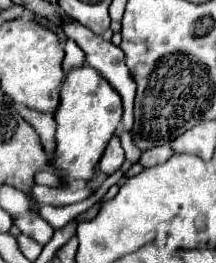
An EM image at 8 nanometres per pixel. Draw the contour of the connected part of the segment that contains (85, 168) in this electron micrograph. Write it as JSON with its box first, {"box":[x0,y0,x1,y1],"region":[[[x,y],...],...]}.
{"box":[52,65,122,183],"region":[[[82,65],[78,69],[68,71],[62,91],[62,103],[56,111],[56,153],[52,167],[64,171],[64,181],[72,183],[76,179],[90,181],[98,161],[104,153],[104,147],[112,139],[120,119],[122,119],[122,101],[114,87],[90,65]]]}

